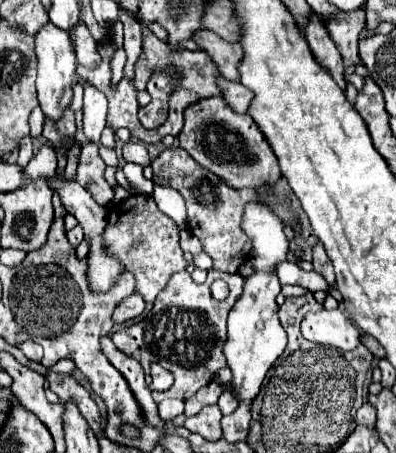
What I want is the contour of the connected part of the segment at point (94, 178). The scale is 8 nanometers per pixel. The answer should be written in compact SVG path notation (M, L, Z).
M87 143L81 149L79 155L79 167L75 179L87 187L89 193L93 193L97 203L111 203L113 199L113 189L105 181L105 161L99 155L97 143Z

